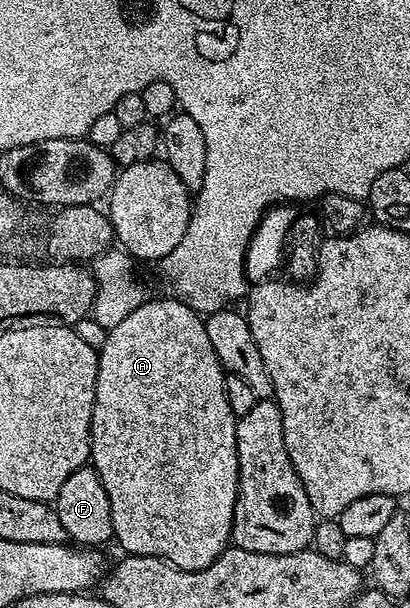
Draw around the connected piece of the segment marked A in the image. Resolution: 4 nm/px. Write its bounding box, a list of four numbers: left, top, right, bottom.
[90,296,239,570]

